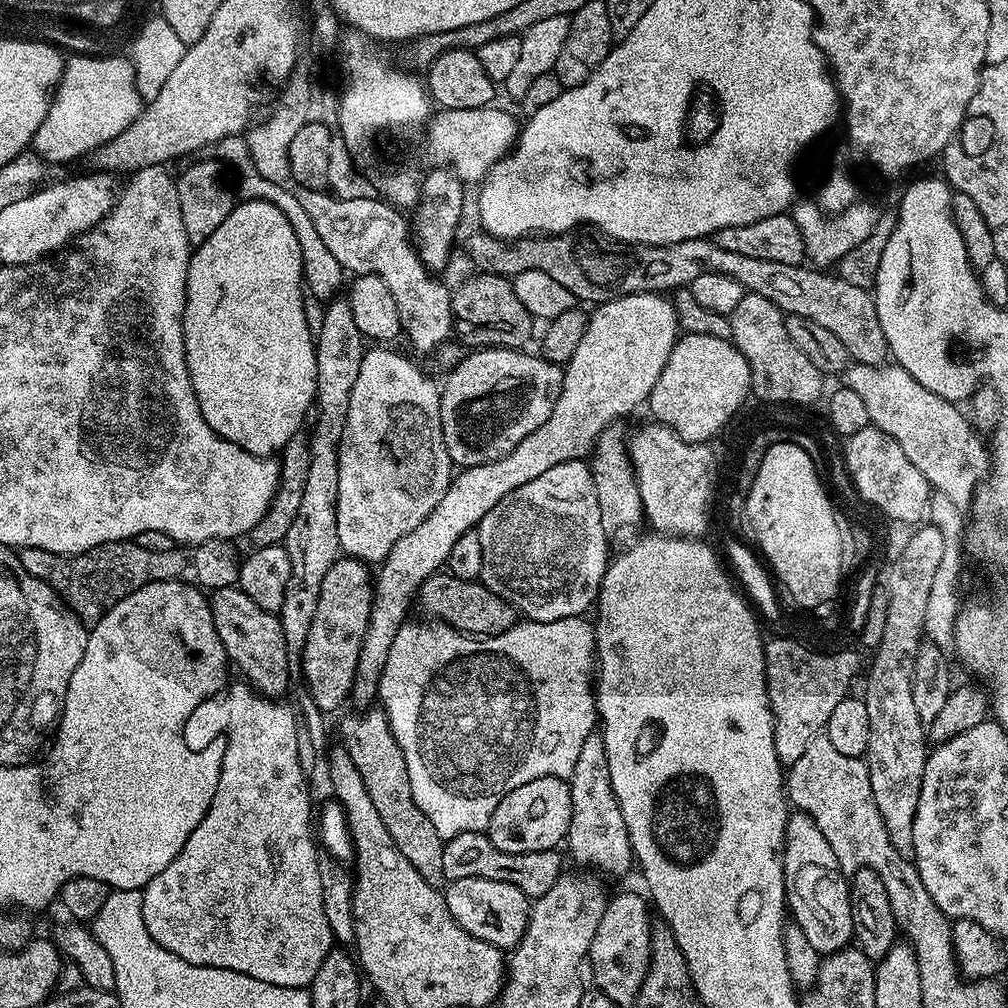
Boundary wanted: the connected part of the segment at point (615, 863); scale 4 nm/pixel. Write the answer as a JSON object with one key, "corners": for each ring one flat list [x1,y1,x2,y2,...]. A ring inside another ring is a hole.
{"corners":[[591,734,586,738,586,742,582,742,582,750,578,750,578,760,574,762,574,770,567,781,572,813,566,845,568,844,568,852,572,855,573,862,585,864,588,867,585,869,595,870,597,873,605,872,600,873,605,877,624,876,631,868,633,871,634,857,630,834,626,830,618,798,614,798,614,786,610,786,606,746,599,734]]}

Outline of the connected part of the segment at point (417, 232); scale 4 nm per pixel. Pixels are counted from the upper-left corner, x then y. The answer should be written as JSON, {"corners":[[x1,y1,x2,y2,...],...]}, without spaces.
{"corners":[[433,167,433,172,425,174,419,181,420,199,410,216,410,236,414,241,416,255,429,273,440,274,452,256,452,244,457,243,460,219,464,216,465,185,447,167]]}

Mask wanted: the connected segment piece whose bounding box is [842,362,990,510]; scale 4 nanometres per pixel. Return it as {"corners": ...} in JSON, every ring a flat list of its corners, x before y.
{"corners":[[852,362,844,369,842,379,843,387,854,390,854,394,862,398,871,427,882,430,894,438,898,446,902,446,902,454,906,454,906,458,910,458,910,462,922,470,929,489,946,494,961,510,967,509,972,495,974,500,982,481,990,472,989,449,972,427,969,417,963,411,960,413,953,401,938,398,938,394,930,394,926,386,914,382,914,378,910,378,910,374,906,374,906,370,895,362,885,362,879,366]]}

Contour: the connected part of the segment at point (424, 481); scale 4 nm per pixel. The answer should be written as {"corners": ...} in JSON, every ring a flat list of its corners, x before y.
{"corners":[[372,346,364,353,362,366,358,366,358,382,354,382,354,394,350,394,350,414,346,414,346,430,342,430,340,449,338,450,338,494,336,495,338,542,343,555,353,556,355,560,365,562,379,562,387,558,394,542,398,542,398,538,410,534,410,530,414,530,414,526,418,526,418,522,422,522,422,518,426,518,430,514,430,510,434,510,434,506,438,506,438,502,442,502,442,494,446,494,454,475,454,465,446,450,446,442,442,434,440,388,437,381,435,384,430,377,424,376,423,370,412,361,407,360,402,353,391,352,388,348,391,347]]}

